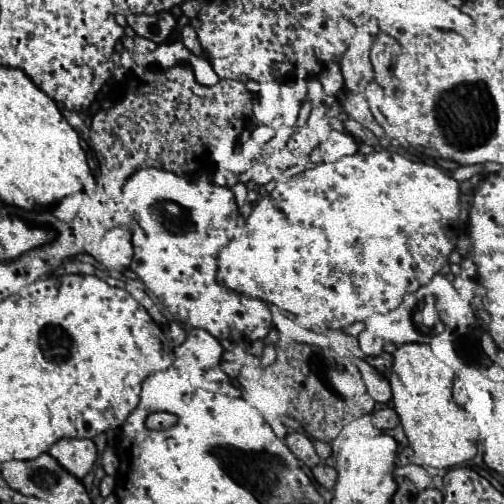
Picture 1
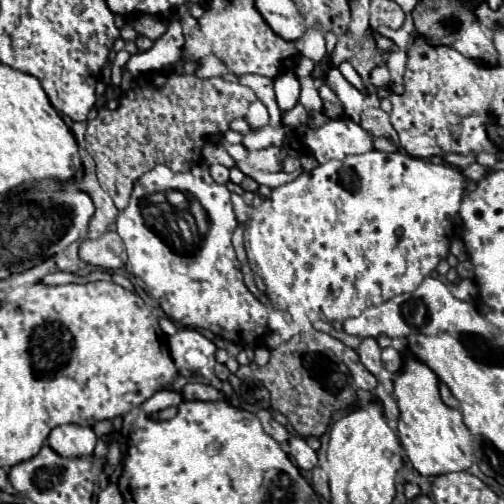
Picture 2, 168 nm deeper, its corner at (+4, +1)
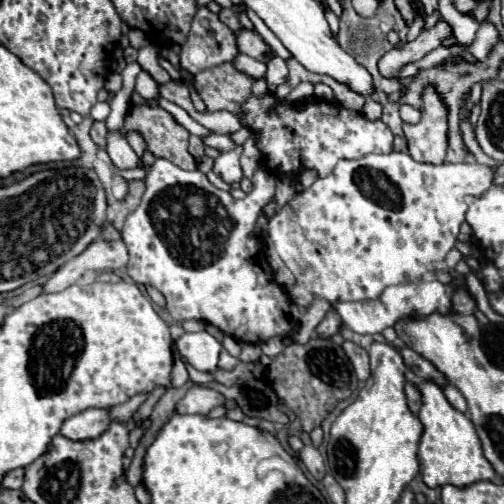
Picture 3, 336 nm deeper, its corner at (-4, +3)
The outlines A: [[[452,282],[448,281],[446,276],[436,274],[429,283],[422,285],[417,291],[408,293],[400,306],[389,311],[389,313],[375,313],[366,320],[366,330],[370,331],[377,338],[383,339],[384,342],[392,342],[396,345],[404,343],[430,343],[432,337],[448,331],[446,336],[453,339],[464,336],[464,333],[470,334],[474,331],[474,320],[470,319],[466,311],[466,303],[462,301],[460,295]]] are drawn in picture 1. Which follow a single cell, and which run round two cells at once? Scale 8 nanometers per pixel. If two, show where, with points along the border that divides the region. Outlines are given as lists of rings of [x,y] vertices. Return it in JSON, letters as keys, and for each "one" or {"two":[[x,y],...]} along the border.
{"A":"one"}

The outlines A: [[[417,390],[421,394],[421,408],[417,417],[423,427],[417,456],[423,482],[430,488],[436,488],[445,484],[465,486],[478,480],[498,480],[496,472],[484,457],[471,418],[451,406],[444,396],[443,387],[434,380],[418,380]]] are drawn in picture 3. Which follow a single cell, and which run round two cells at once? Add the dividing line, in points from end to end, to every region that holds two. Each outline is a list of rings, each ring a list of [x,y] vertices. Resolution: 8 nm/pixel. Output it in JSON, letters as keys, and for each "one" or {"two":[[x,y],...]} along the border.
{"A":"one"}

